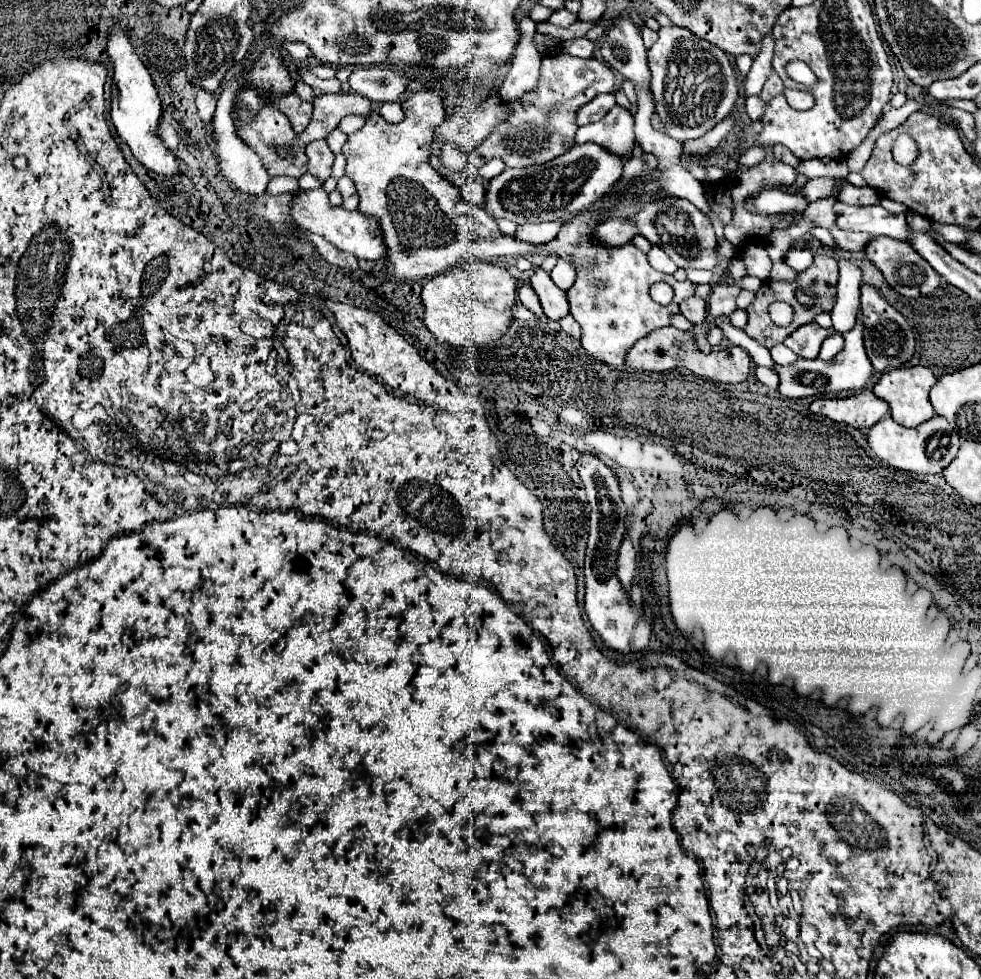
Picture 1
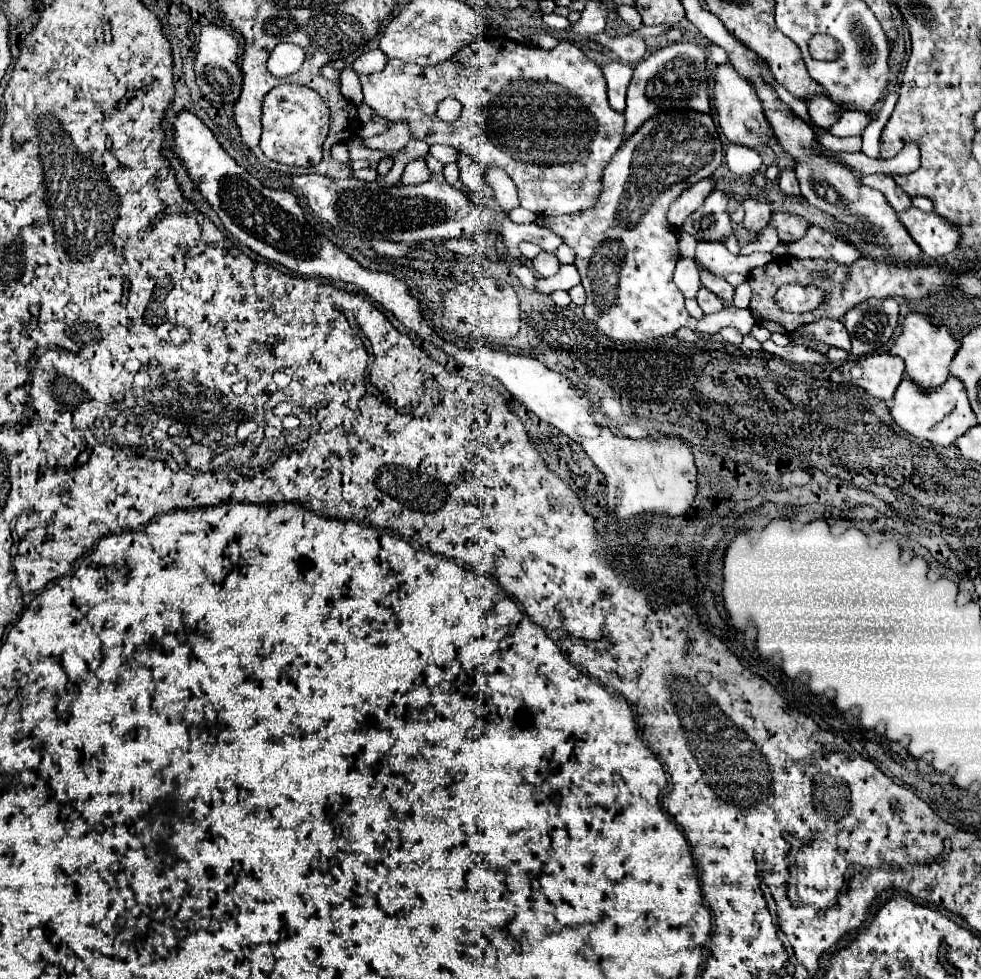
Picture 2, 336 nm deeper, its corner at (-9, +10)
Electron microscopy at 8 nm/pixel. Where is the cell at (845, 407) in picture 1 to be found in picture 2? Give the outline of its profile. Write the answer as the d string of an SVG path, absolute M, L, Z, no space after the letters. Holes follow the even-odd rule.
M871 354L857 360L847 360L834 370L830 381L836 384L853 384L877 400L891 402L893 394L903 380L905 364L891 354Z

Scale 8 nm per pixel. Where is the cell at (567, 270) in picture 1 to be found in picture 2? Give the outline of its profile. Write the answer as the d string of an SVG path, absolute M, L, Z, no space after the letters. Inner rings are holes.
M567 264L567 266L561 266L559 272L551 278L539 278L537 282L537 288L545 294L551 294L551 292L557 292L557 290L571 290L573 286L577 286L581 282L579 278L579 272L575 270L573 264Z

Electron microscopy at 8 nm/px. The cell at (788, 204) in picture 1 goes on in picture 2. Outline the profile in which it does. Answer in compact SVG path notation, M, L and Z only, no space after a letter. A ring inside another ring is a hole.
M907 208L899 214L899 220L927 258L941 258L957 248L959 230L935 212L927 214L917 208Z

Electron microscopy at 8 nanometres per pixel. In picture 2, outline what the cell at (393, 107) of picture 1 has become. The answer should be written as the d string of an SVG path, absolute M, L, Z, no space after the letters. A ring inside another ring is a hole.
M369 50L353 62L353 70L357 74L375 74L375 72L381 72L385 64L387 64L387 58L381 54L381 50Z

